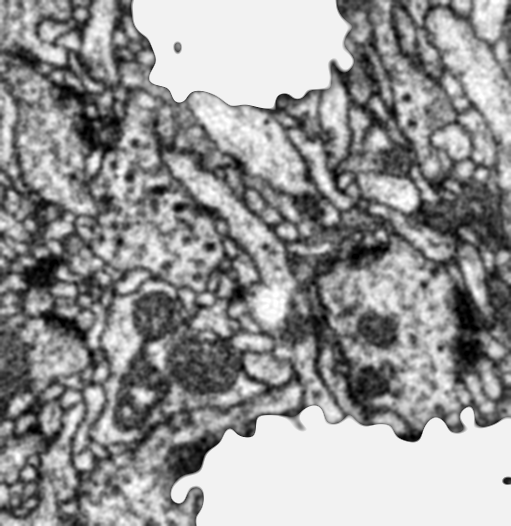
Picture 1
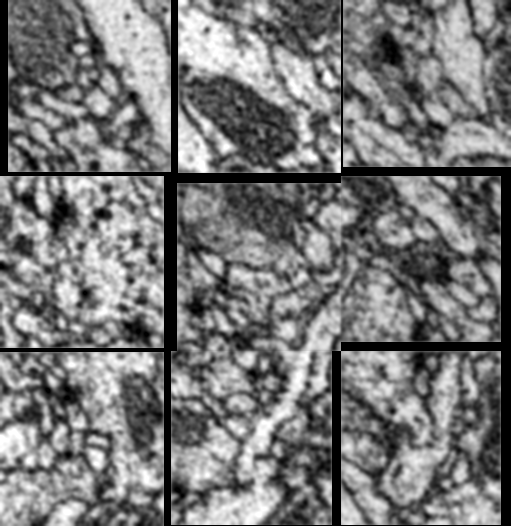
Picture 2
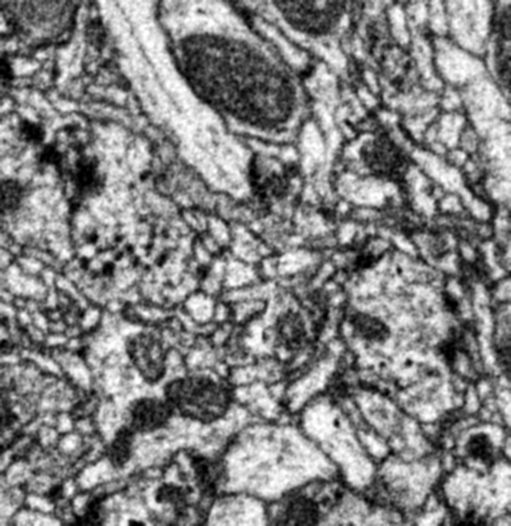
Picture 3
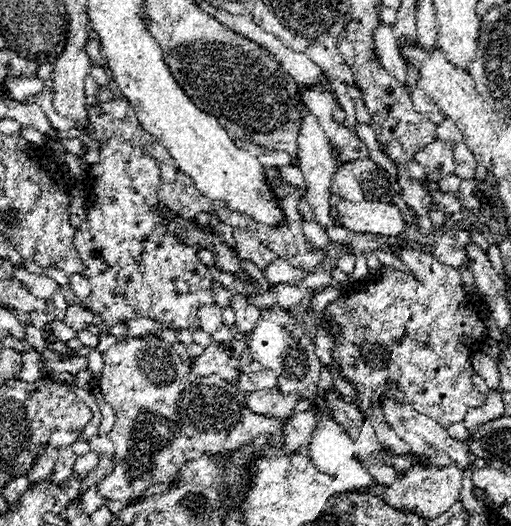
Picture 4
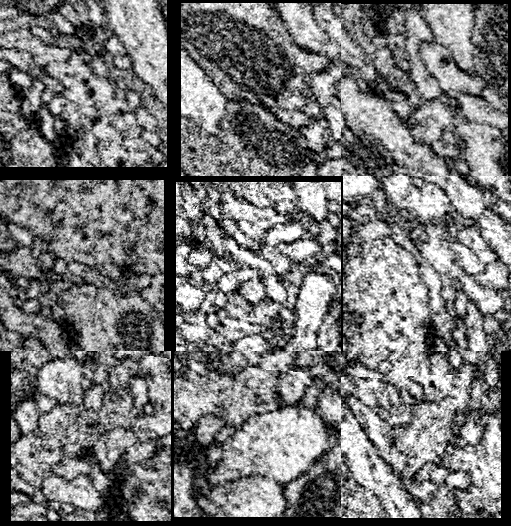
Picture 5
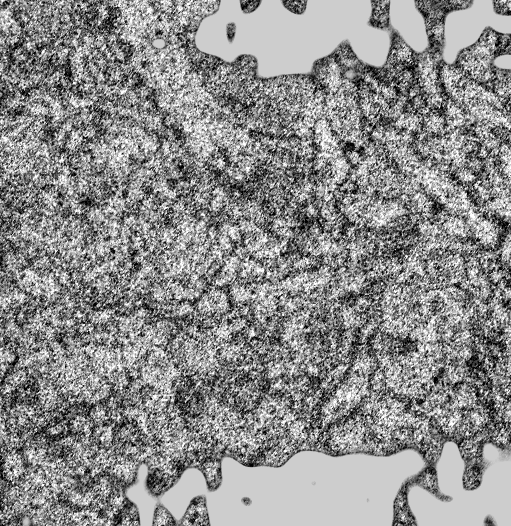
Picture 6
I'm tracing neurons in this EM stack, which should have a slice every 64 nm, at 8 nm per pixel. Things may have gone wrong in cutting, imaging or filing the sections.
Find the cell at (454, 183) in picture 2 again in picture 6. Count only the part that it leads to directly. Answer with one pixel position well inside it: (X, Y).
(468, 177)

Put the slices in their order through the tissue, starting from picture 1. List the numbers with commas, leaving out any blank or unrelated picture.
1, 4, 3, 6, 5, 2

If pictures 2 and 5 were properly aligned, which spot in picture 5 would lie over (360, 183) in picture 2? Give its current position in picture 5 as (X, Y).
(362, 155)

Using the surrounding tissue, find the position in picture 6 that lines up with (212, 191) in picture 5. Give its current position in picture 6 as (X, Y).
(230, 218)

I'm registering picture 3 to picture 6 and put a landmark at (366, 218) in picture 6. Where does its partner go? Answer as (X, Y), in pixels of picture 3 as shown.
(360, 196)

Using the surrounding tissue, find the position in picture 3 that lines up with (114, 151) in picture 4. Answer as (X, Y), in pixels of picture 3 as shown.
(113, 137)

